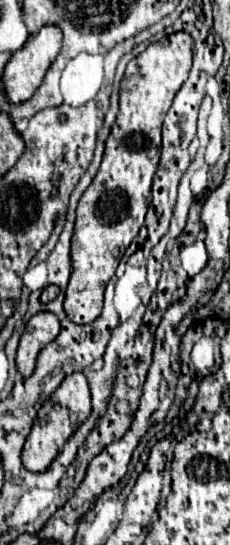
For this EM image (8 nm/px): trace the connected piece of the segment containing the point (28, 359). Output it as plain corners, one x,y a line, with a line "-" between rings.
39,312
27,322
25,334
21,336
17,348
17,370
21,376
31,376
31,372
37,368
39,352
51,340
55,340
59,332
61,332
61,324
53,312

